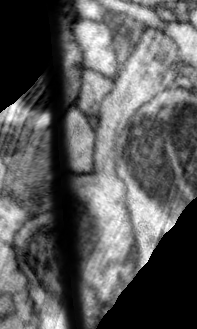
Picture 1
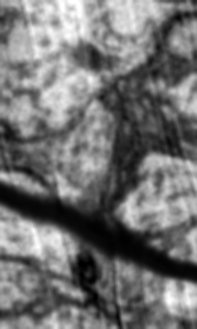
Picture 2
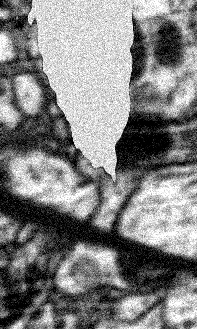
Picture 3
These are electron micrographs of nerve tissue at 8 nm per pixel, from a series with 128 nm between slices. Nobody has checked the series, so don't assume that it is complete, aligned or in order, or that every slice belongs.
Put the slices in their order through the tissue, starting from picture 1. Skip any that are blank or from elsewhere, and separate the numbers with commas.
1, 3, 2

